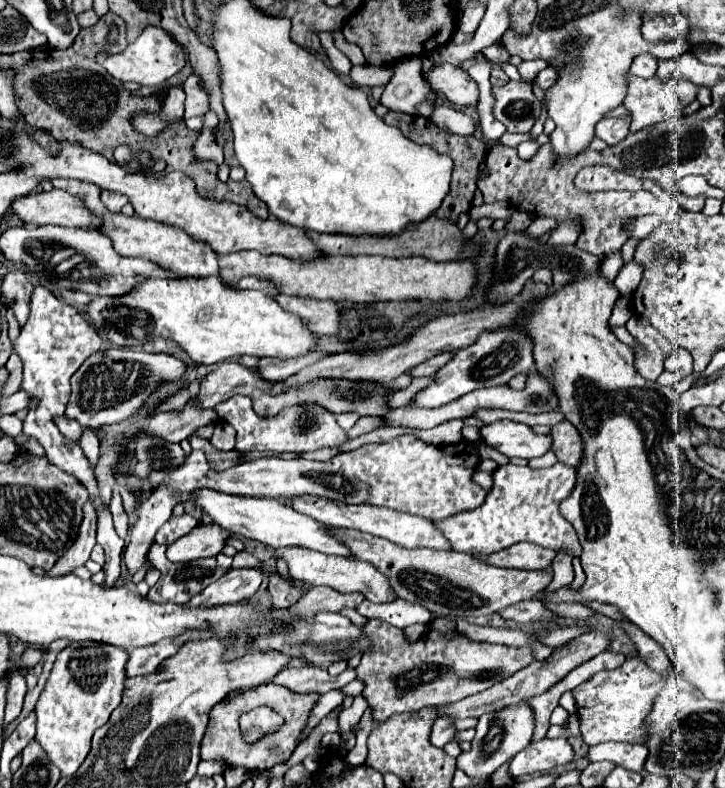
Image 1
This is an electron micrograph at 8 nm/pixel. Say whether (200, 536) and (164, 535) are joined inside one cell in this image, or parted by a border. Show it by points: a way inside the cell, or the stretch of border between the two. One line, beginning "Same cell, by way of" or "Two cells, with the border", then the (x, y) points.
Two cells, with the border (168, 546), (172, 545), (174, 542), (177, 542), (177, 539), (182, 538), (182, 536), (188, 535), (196, 526), (200, 525), (201, 523)

